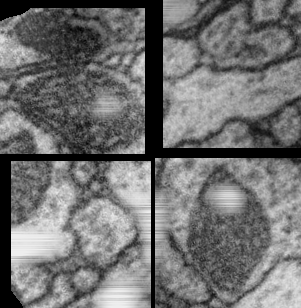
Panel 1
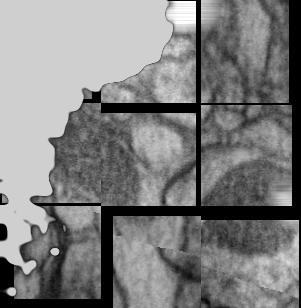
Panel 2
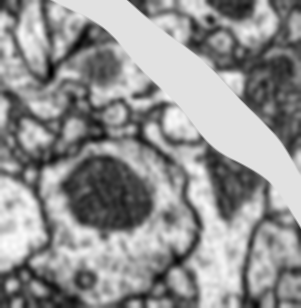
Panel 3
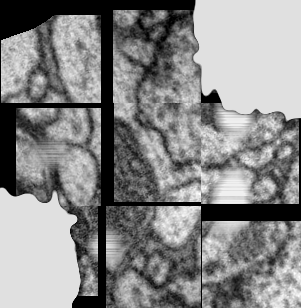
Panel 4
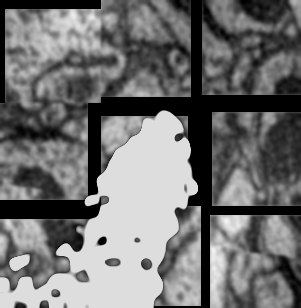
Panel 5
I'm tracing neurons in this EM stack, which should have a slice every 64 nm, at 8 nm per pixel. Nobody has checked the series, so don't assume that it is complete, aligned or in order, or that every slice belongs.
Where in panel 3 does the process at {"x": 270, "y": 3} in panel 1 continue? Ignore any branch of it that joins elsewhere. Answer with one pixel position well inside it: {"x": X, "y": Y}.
{"x": 293, "y": 287}

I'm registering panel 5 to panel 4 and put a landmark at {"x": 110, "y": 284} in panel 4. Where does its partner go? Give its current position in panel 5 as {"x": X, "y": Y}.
{"x": 229, "y": 70}

